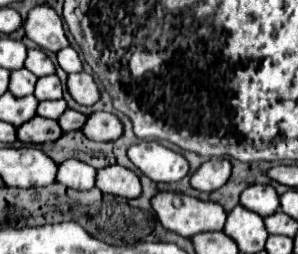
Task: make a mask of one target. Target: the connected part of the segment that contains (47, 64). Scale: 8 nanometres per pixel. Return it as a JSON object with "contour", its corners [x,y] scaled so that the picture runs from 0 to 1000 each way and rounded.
{"contour":[[[134,189],[94,197],[81,268],[94,268],[94,276],[101,276],[107,291],[121,291],[121,299],[161,299],[161,291],[181,291],[181,252],[174,252],[174,236],[168,236]]]}

